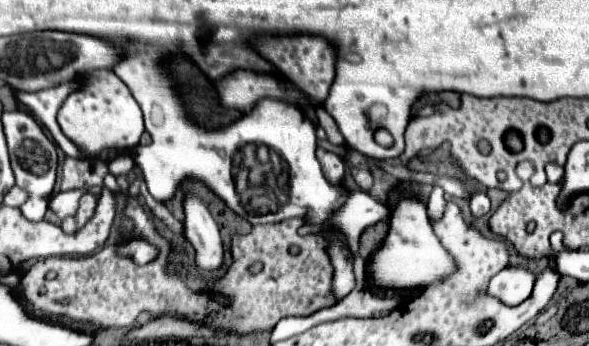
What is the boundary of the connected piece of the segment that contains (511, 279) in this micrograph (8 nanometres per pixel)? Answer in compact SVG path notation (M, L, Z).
M507 266L489 282L489 294L499 298L503 304L515 306L531 296L535 274L523 266Z

